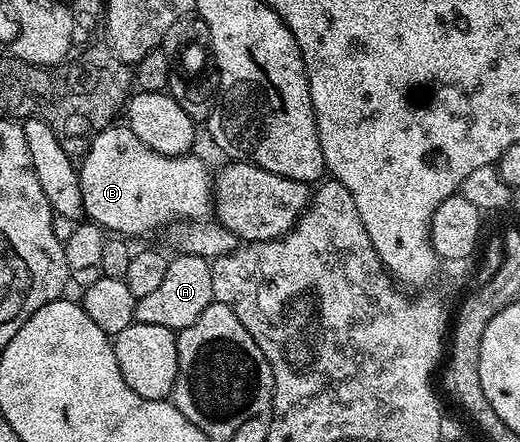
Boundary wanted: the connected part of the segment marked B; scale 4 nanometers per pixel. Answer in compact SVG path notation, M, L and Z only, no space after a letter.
M112 124L106 130L98 131L90 142L91 147L88 148L83 163L80 161L77 166L81 200L84 215L102 226L104 231L136 240L142 234L151 234L162 226L167 228L180 220L203 220L212 213L213 170L201 159L191 158L190 153L165 156L161 152L153 152L149 144L137 140L131 127L126 124Z

